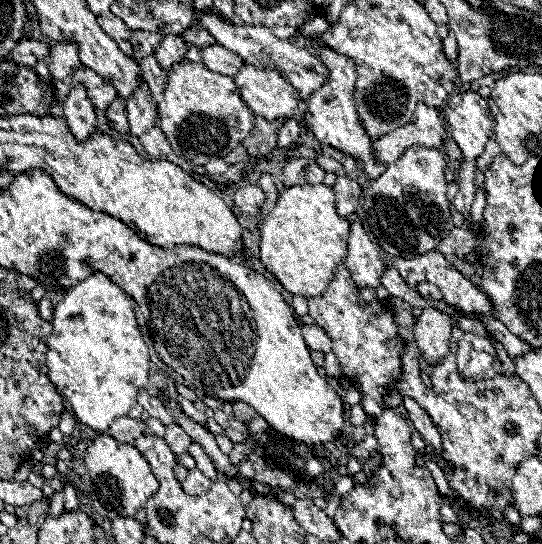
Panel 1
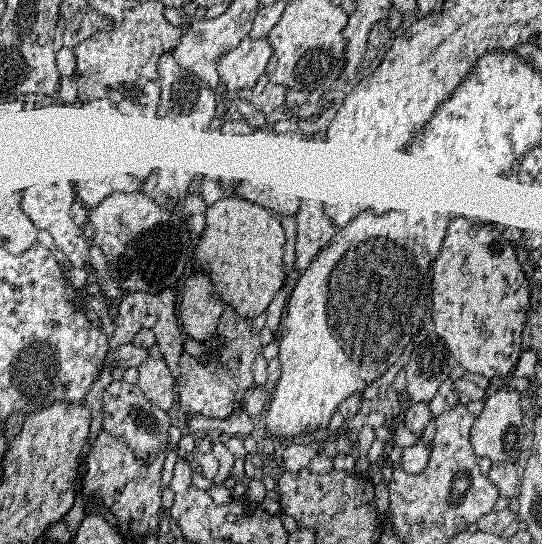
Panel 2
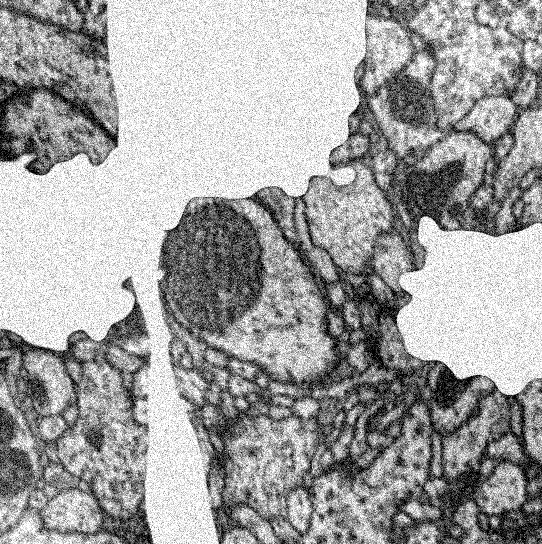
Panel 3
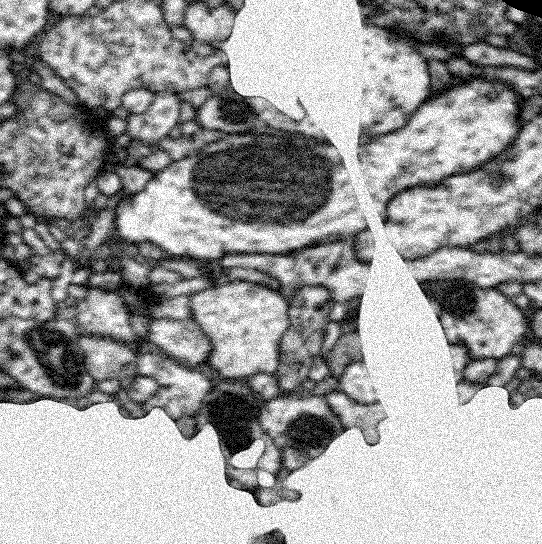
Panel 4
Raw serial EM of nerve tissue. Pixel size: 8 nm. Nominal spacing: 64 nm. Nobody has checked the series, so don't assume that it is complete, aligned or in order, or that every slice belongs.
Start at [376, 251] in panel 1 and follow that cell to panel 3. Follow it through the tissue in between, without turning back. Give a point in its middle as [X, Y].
[394, 266]

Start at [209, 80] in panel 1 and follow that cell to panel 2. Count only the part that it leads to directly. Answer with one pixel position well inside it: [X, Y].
[307, 54]

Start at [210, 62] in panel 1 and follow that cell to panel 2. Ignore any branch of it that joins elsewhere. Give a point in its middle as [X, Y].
[267, 18]

